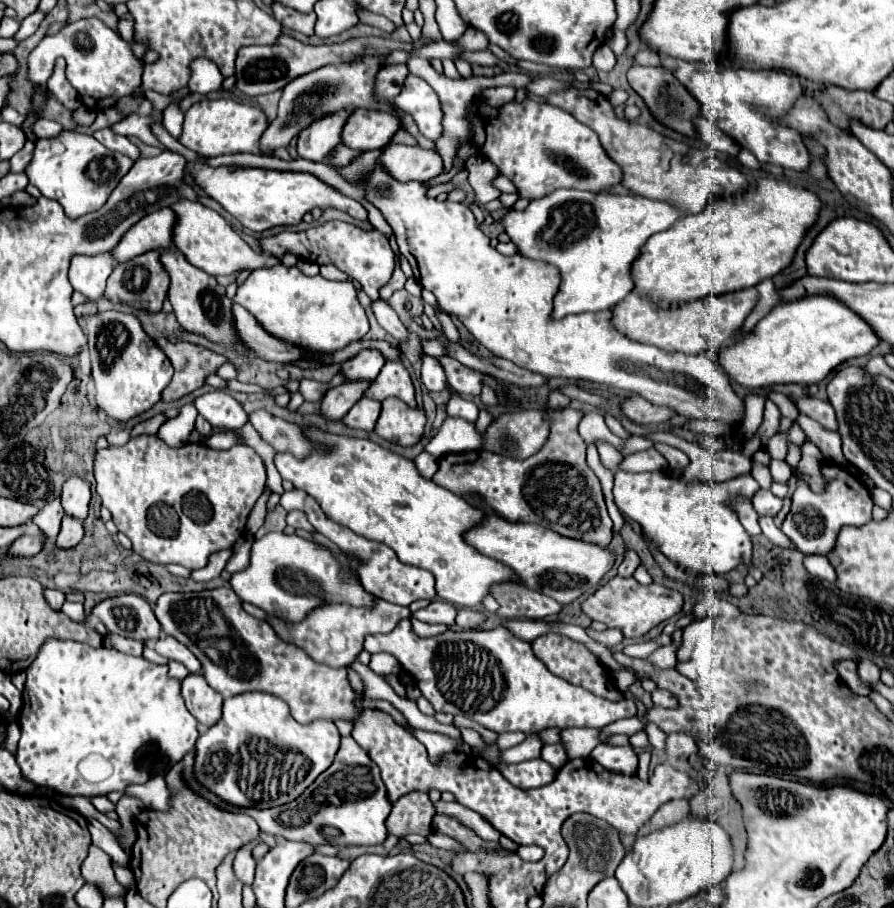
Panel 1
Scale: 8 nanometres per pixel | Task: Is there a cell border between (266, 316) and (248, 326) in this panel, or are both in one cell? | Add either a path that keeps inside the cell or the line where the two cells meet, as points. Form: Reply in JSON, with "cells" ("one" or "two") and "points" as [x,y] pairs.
{"cells":"two","points":[[233,302],[247,309],[267,334],[283,339],[288,343],[293,343],[295,346],[301,347],[307,354]]}

